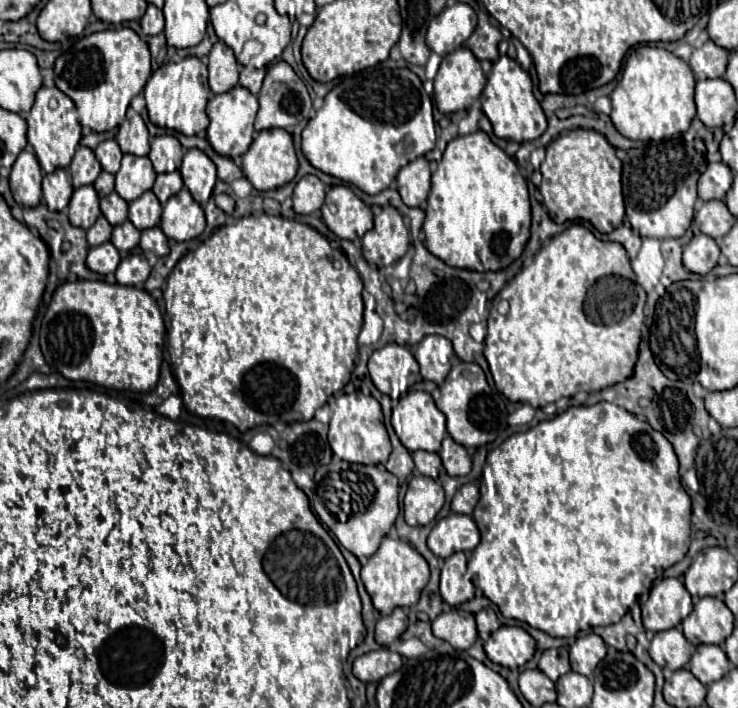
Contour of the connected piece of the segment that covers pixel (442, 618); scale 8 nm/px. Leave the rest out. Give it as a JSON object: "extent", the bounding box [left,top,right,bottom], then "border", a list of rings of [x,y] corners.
{"extent":[433,610,477,650],"border":[[[451,610],[447,614],[439,614],[433,620],[433,634],[445,642],[449,642],[457,650],[467,650],[477,640],[475,618],[463,610]]]}

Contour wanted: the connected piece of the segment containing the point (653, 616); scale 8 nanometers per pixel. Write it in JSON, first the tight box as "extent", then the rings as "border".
{"extent":[643,578,693,632],"border":[[[663,578],[651,588],[649,600],[643,606],[645,630],[663,632],[679,626],[693,610],[691,595],[679,578]]]}

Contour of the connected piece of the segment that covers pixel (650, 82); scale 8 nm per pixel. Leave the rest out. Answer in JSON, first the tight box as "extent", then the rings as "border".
{"extent":[611,46,695,140],"border":[[[639,46],[629,52],[623,74],[611,92],[611,120],[629,140],[663,140],[687,132],[693,116],[695,78],[689,64],[665,48]]]}

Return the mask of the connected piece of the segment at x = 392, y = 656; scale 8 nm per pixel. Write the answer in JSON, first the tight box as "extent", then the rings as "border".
{"extent":[353,648,403,682],"border":[[[379,648],[373,652],[367,652],[359,656],[353,662],[353,674],[361,682],[379,682],[381,678],[397,672],[403,666],[403,658],[397,652],[391,652],[387,648]]]}

